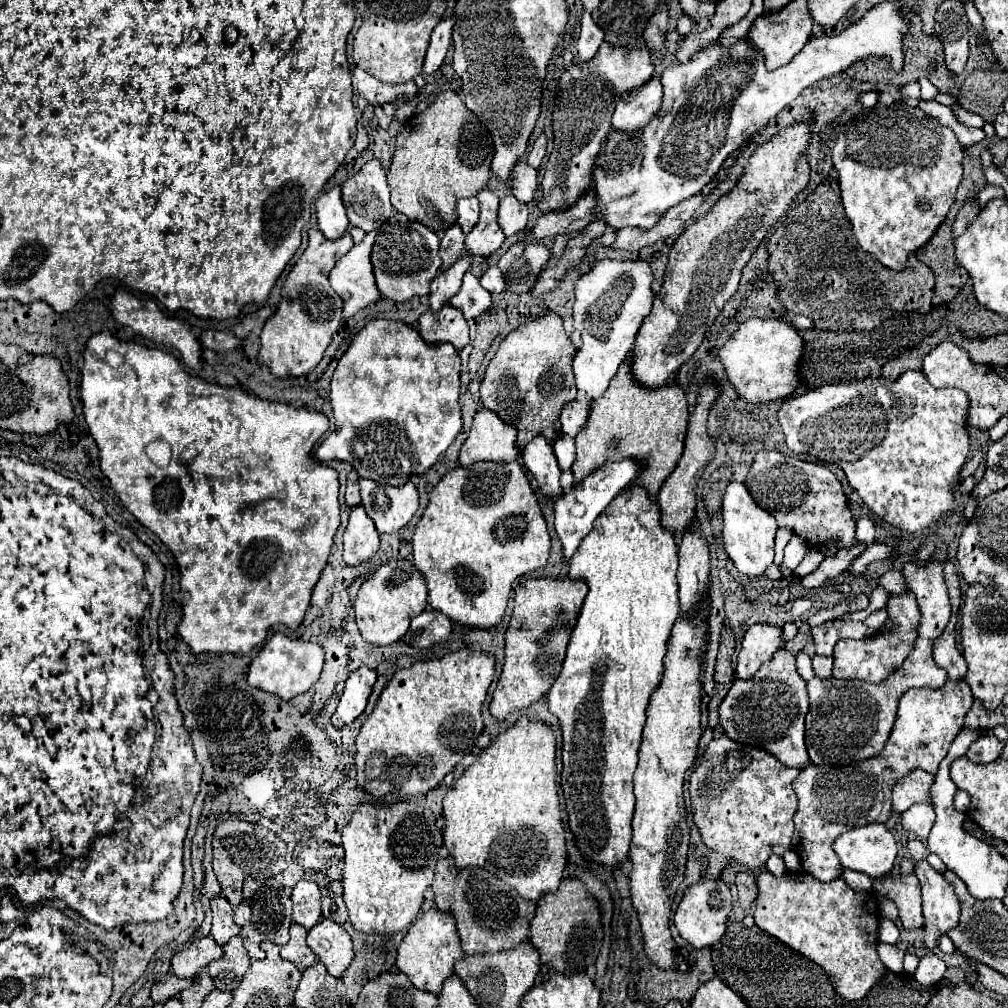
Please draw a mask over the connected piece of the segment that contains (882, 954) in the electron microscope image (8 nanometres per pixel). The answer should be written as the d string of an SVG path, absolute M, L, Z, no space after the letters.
M878 943L878 957L880 961L892 969L894 973L902 973L902 959L904 959L904 951L898 949L896 945L888 945L888 943Z

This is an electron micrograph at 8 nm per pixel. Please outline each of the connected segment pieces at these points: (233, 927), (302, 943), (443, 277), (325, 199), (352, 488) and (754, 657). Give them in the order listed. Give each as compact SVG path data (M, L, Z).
M214 897L210 901L210 907L212 907L212 915L214 915L210 935L214 937L214 941L218 945L226 945L228 939L234 935L240 935L240 929L242 929L234 921L234 909L236 907L230 901L226 901L224 897Z
M294 923L290 927L290 941L286 945L282 945L282 949L280 949L282 959L292 961L300 971L304 971L316 963L316 955L306 945L306 935L308 935L308 931L302 925Z
M464 257L458 260L450 269L438 273L438 277L430 283L429 302L432 311L438 311L444 303L448 303L462 285L462 277L470 269L470 259Z
M332 187L330 191L322 193L316 201L316 217L318 217L318 229L328 239L338 239L348 229L348 217L342 203L342 191L340 187Z
M356 473L348 475L348 485L346 485L346 495L344 495L344 499L346 499L346 503L348 503L350 507L360 505L360 493L358 493L358 475L356 475Z
M752 625L748 627L742 649L736 661L736 679L750 679L772 653L780 649L780 627L776 625Z

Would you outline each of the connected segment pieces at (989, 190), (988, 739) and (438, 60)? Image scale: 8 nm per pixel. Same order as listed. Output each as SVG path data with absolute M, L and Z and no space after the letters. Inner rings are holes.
M986 185L986 187L984 187L976 197L978 197L978 207L980 207L980 209L984 209L988 201L1004 197L1004 191L1002 191L1000 187L990 187L990 185Z
M986 733L970 745L966 757L976 763L990 763L1002 755L1002 749L1004 749L1004 741L998 741L992 733Z
M446 17L432 31L430 47L428 47L428 53L424 59L424 73L434 73L442 65L442 61L448 53L448 47L452 43L452 29L454 29L454 17Z

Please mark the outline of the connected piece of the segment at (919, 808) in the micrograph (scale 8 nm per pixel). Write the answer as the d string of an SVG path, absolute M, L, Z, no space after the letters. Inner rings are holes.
M916 803L908 811L902 813L904 829L918 835L918 839L926 839L934 825L934 809L930 803Z

